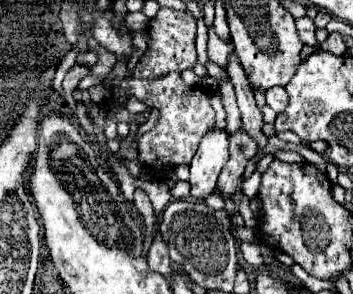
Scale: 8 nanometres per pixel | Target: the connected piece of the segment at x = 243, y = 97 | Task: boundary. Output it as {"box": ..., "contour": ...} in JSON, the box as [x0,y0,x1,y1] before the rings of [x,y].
{"box":[227,52,269,152],"contour":[[[231,52],[227,58],[227,74],[235,86],[235,92],[237,92],[237,104],[239,104],[241,118],[243,118],[243,130],[257,142],[259,152],[261,152],[269,140],[263,132],[265,122],[263,122],[261,110],[257,108],[257,102],[253,98],[253,90],[249,86],[249,80],[247,80],[235,52]]]}

